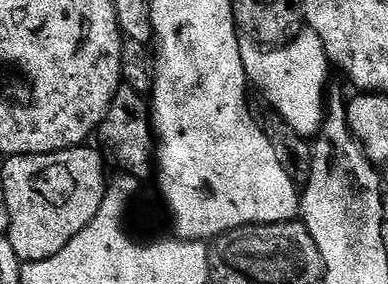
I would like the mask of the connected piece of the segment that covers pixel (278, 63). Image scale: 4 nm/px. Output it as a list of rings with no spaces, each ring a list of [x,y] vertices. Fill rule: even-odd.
[[[308,28],[302,29],[300,36],[295,40],[276,48],[262,48],[252,41],[245,40],[241,44],[241,59],[252,89],[258,90],[273,105],[271,106],[272,113],[282,117],[299,136],[308,140],[316,139],[321,132],[321,125],[325,122],[327,109],[325,85],[329,82],[329,70],[331,71],[331,63],[323,48],[323,40],[319,40],[319,36],[315,36],[315,32]]]

